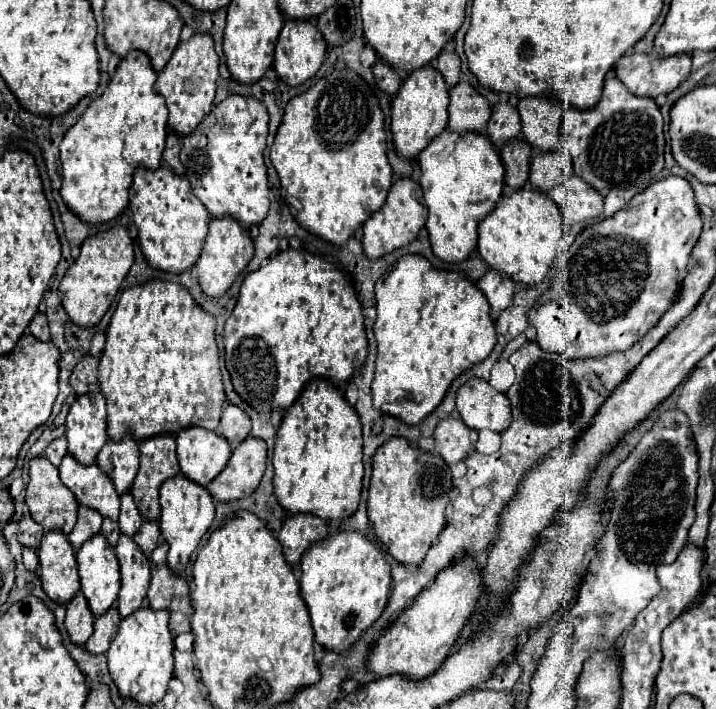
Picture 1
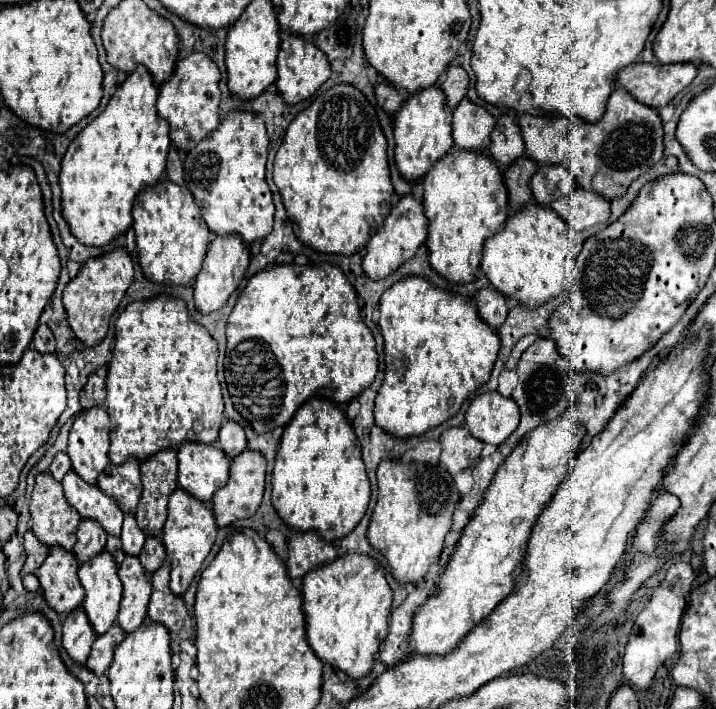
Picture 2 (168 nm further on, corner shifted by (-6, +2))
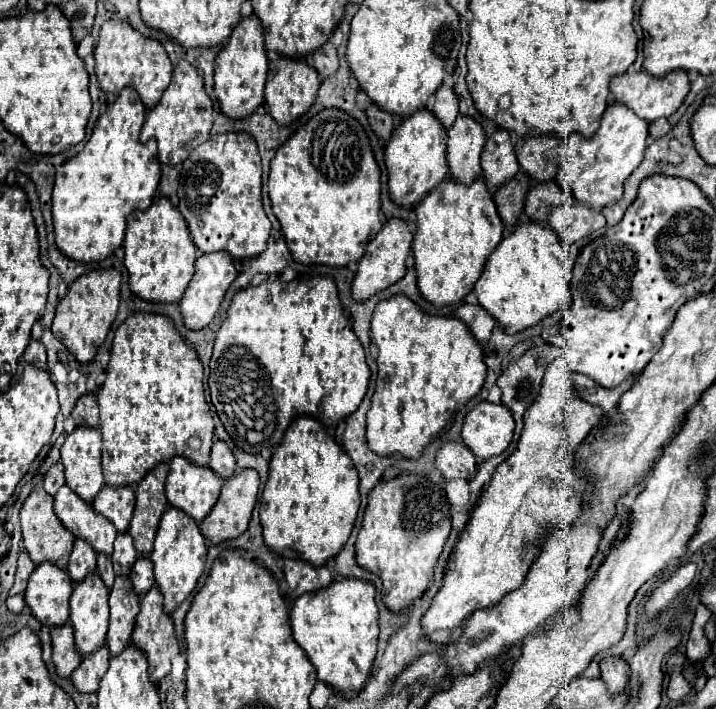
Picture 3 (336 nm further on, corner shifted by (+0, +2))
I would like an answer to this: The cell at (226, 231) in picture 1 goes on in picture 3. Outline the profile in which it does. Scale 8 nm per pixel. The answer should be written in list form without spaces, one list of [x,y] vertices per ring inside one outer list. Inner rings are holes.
[[[224,251],[202,253],[196,259],[196,273],[194,273],[192,281],[188,283],[188,289],[186,289],[184,297],[180,299],[180,311],[182,311],[184,323],[186,323],[188,329],[202,329],[214,319],[214,315],[220,309],[220,303],[224,299],[226,289],[230,287],[230,283],[236,277],[238,277],[238,271],[234,267],[234,259],[230,257],[230,253],[224,253]]]

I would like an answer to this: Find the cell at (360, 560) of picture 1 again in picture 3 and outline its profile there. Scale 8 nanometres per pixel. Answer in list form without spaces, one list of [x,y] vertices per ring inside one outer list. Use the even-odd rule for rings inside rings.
[[[342,577],[328,587],[300,595],[290,611],[290,625],[296,643],[316,667],[318,679],[340,693],[360,691],[376,657],[378,647],[378,605],[376,587],[364,579]]]

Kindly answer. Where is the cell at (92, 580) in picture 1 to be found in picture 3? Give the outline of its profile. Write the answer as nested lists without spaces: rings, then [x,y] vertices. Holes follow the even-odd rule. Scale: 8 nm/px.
[[[96,571],[74,587],[70,597],[70,621],[74,627],[76,649],[82,655],[88,655],[106,641],[110,615],[108,587]]]

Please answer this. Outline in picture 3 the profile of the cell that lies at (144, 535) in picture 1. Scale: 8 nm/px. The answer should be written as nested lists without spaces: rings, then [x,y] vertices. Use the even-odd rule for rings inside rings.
[[[148,555],[138,557],[138,561],[134,563],[134,567],[130,571],[130,579],[132,579],[132,585],[134,585],[136,593],[140,593],[140,595],[144,595],[150,587],[156,585],[152,561],[148,559]]]

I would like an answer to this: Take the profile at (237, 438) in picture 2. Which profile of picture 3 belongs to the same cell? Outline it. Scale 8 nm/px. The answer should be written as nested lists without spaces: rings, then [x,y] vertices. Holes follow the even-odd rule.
[[[222,439],[214,441],[208,467],[214,469],[224,479],[228,479],[228,477],[234,475],[234,471],[236,471],[236,457],[234,457],[234,453],[230,451],[230,447]]]

